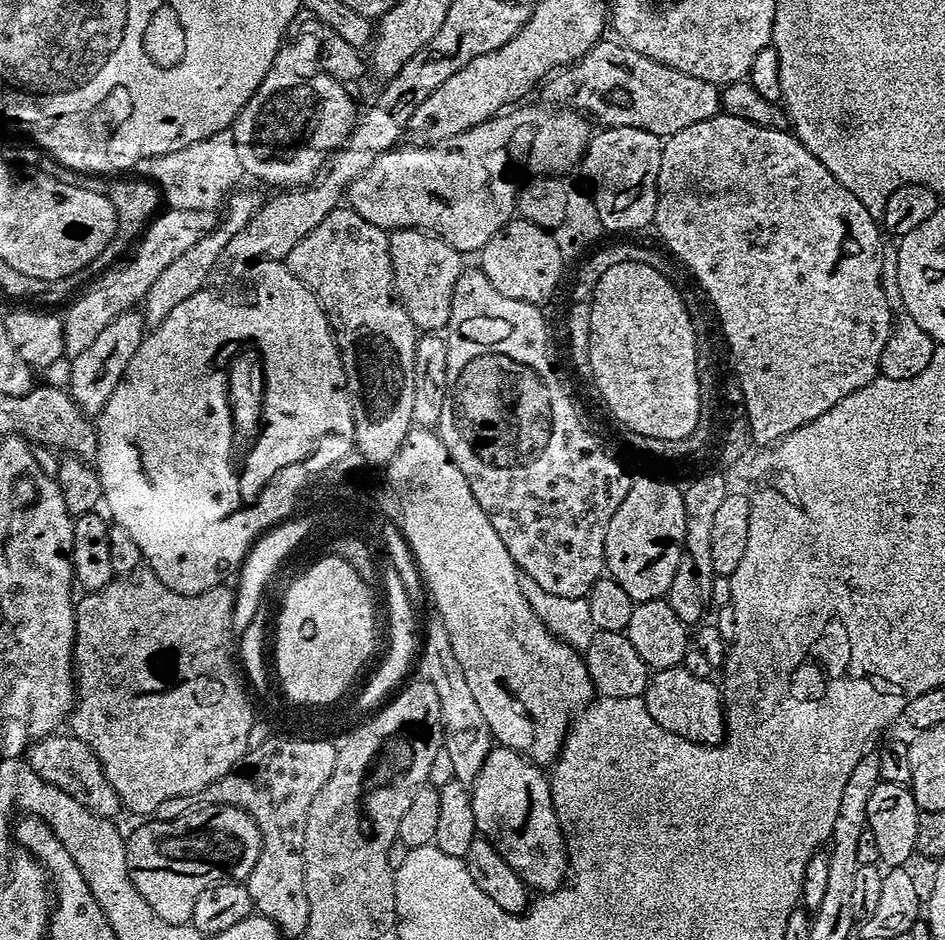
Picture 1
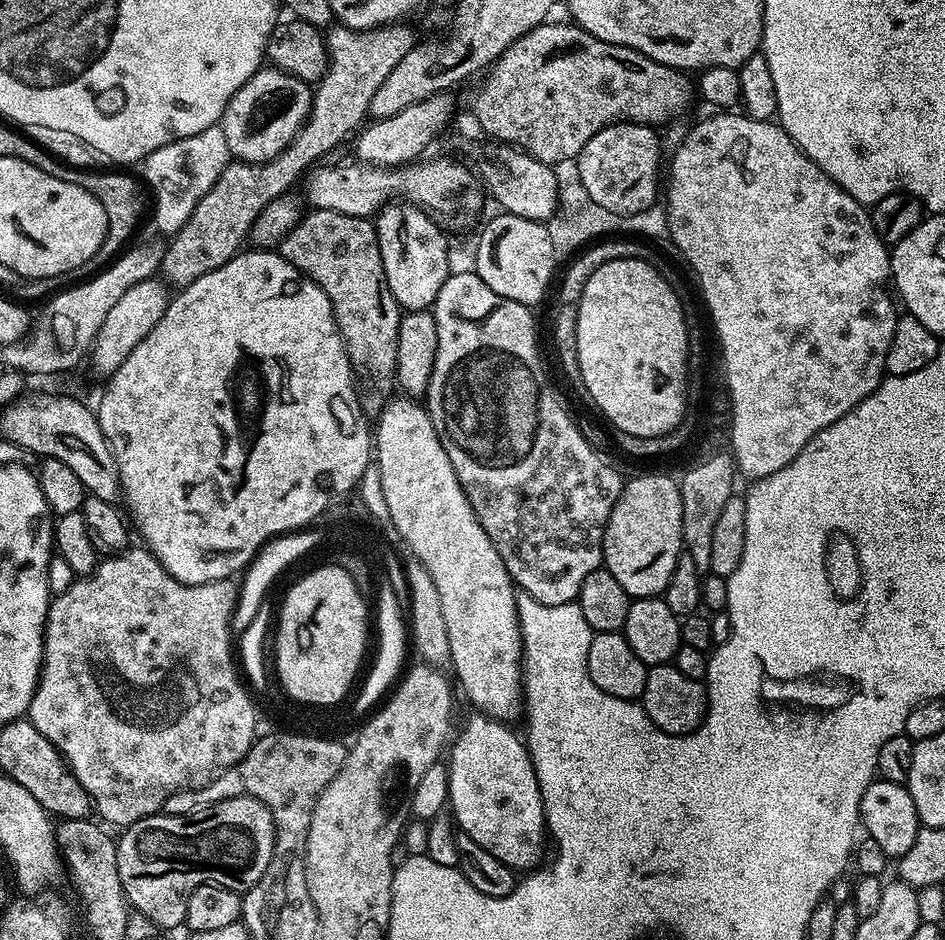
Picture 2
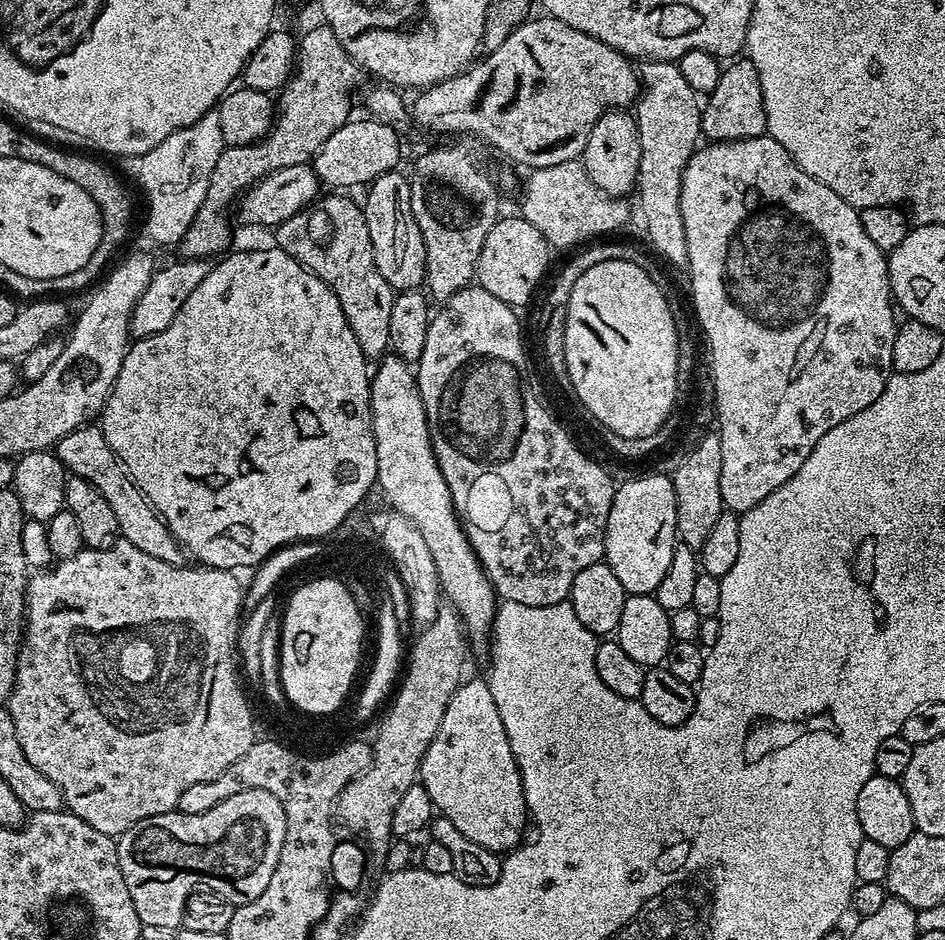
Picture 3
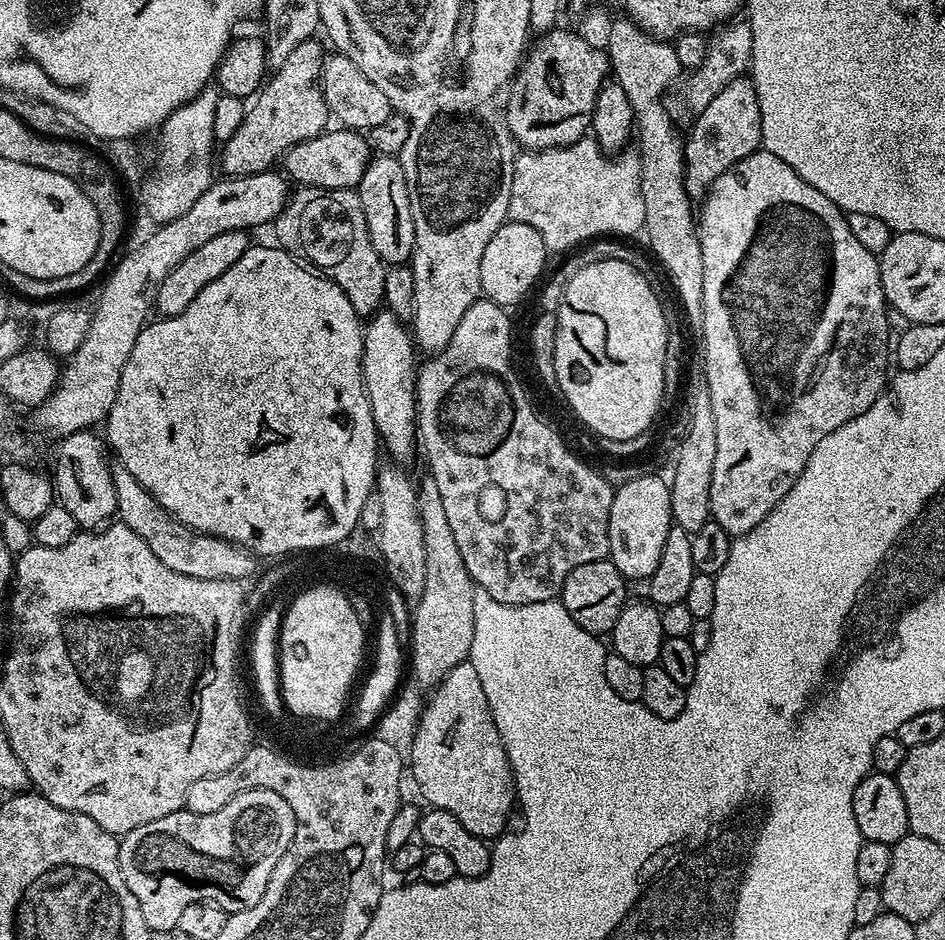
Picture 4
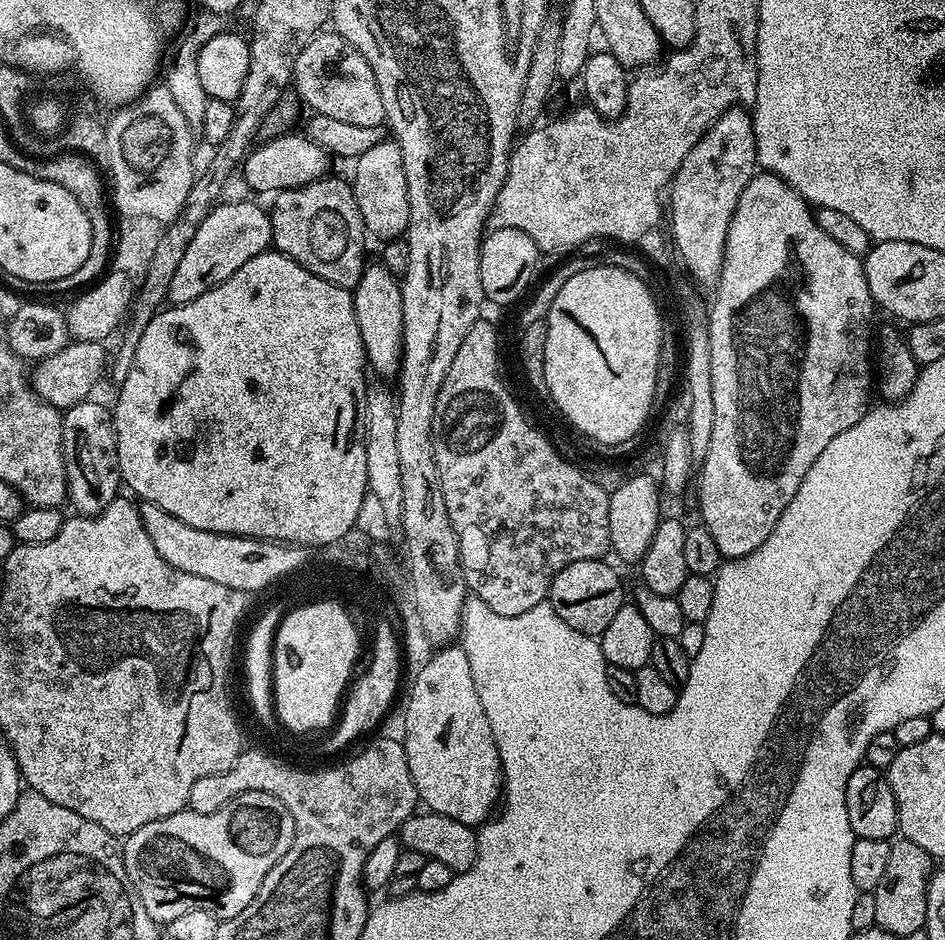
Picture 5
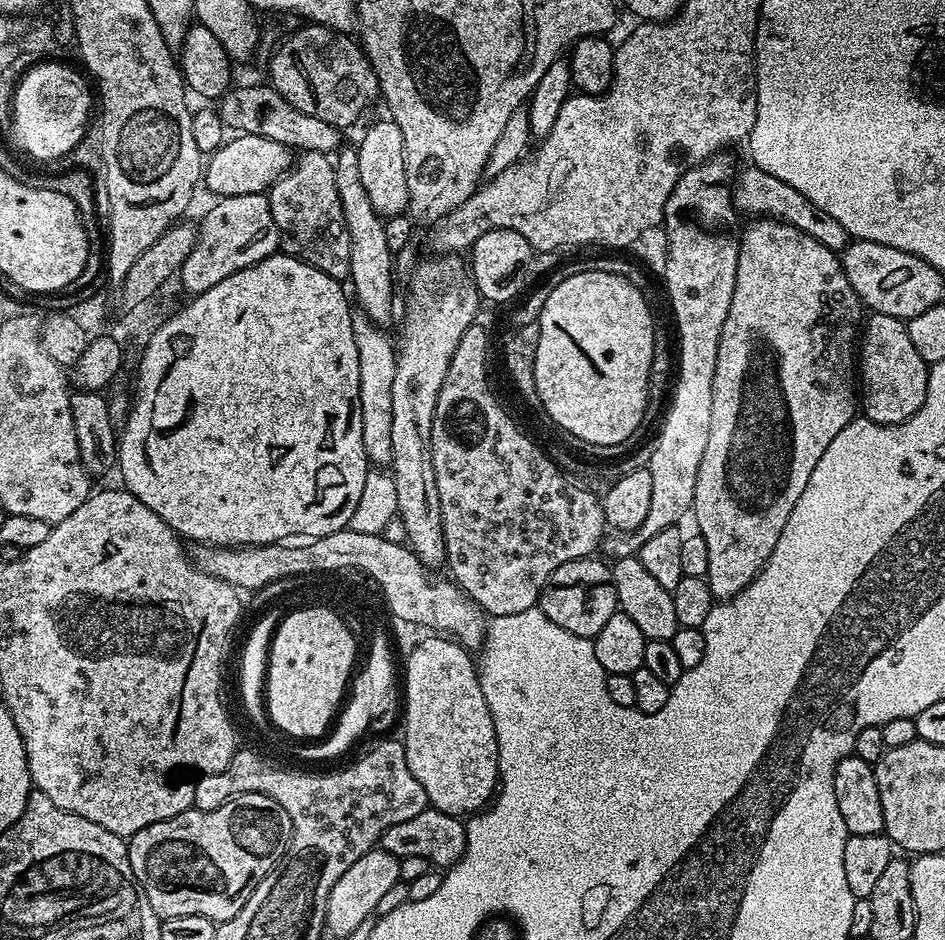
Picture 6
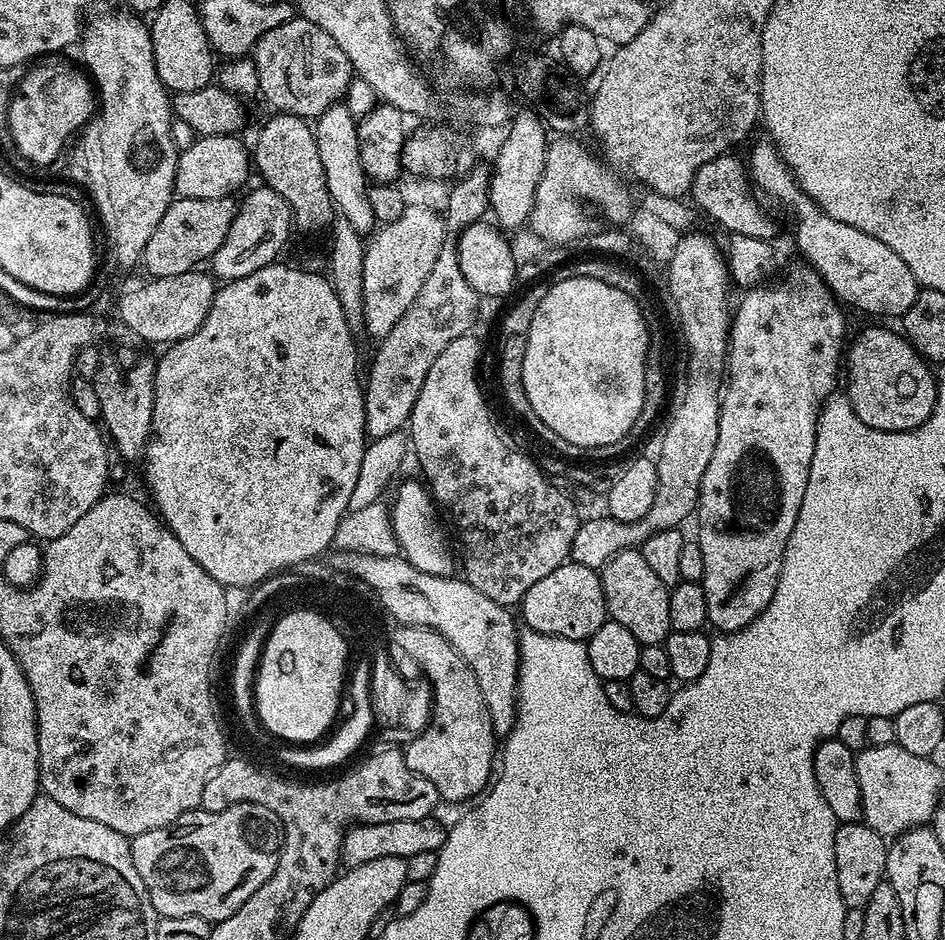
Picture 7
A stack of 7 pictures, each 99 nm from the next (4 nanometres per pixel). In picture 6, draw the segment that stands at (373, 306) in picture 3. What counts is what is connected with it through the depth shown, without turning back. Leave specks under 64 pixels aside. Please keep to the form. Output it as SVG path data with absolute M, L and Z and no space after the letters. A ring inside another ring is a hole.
M301 151L292 167L273 182L266 195L270 202L270 214L274 214L274 222L280 231L283 255L297 256L302 262L314 266L317 272L325 272L343 281L350 270L350 230L346 224L346 214L342 212L342 202L338 198L336 166L329 153Z

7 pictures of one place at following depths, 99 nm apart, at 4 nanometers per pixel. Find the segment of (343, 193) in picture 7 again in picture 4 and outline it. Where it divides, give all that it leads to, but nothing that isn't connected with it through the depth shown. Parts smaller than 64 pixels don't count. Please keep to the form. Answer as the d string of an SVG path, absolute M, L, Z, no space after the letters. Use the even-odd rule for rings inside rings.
M381 310L367 321L364 328L364 389L374 414L379 443L396 462L405 462L418 452L416 356L418 349L411 331L392 312Z

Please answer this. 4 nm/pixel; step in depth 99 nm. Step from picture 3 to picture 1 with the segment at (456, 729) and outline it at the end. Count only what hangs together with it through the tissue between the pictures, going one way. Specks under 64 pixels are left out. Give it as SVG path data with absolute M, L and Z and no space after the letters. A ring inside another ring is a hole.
M493 747L478 778L470 786L470 795L477 833L495 846L506 862L510 862L514 874L518 874L529 889L536 891L537 888L537 893L547 894L565 887L570 876L568 841L564 838L564 826L554 810L549 777L539 765L509 748Z

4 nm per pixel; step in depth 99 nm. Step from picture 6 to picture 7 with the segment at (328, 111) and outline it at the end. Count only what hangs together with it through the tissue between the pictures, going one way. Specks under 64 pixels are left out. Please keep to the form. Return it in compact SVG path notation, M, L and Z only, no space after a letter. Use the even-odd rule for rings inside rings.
M297 18L282 26L274 26L260 37L254 49L260 83L259 95L273 104L275 111L290 116L319 118L332 104L345 99L354 81L350 58L342 54L342 46L317 24Z

